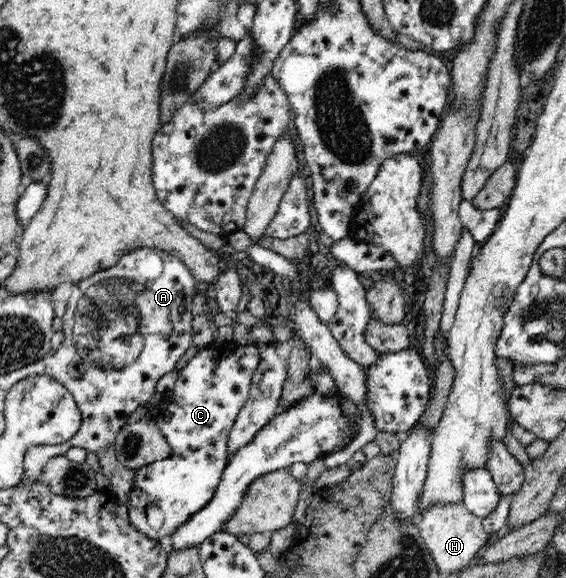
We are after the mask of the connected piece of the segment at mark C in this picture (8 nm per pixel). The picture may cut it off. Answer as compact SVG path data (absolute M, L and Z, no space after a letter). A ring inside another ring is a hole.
M228 343L214 345L211 348L198 350L196 355L189 360L188 364L178 371L178 378L174 388L172 390L165 391L162 394L162 399L152 407L150 416L152 416L154 421L158 424L160 431L166 438L167 443L169 443L172 453L163 460L153 461L151 464L145 464L145 466L141 466L141 468L137 468L137 470L135 470L135 476L133 476L133 486L131 486L131 492L127 494L127 502L125 502L125 504L128 510L128 517L131 525L137 531L141 532L142 535L148 536L151 540L166 544L166 541L173 533L176 533L176 531L179 530L183 524L189 522L191 515L203 510L210 503L210 500L214 497L215 491L217 490L218 482L221 482L223 471L225 470L227 463L230 461L231 456L228 456L228 436L232 431L233 425L236 423L239 411L244 407L244 404L249 398L252 377L254 374L253 372L255 372L255 368L257 368L257 364L259 364L259 351L257 351L257 347L253 344L234 344L232 346Z

